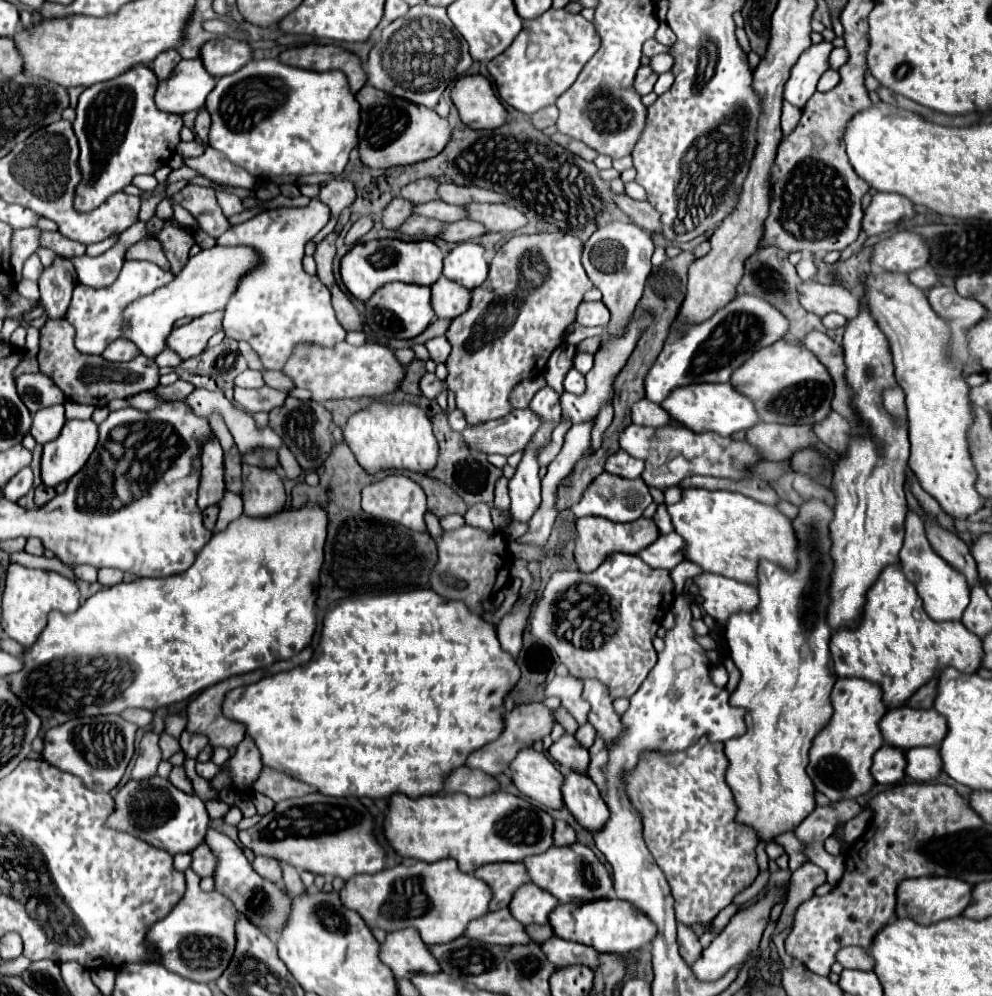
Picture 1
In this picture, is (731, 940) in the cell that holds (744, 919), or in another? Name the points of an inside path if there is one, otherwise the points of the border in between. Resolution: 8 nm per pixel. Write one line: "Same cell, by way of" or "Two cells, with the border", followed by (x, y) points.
Same cell, by way of (739, 930)

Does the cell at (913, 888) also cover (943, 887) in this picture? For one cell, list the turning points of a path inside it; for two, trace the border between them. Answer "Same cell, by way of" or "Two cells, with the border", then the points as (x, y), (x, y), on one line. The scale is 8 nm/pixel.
Same cell, by way of (928, 886)

